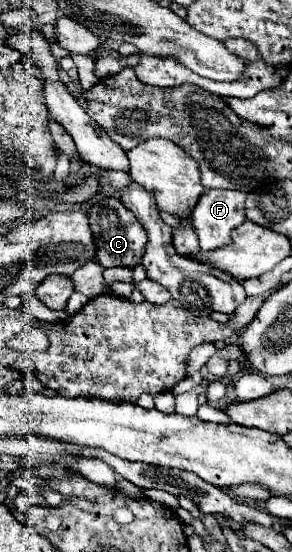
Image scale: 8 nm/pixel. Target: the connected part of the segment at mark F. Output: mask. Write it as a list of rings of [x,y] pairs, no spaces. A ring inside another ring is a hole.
[[[206,190],[202,194],[202,198],[198,200],[192,212],[192,224],[200,240],[200,252],[210,252],[220,246],[228,246],[228,242],[232,240],[230,238],[232,228],[240,226],[246,220],[244,200],[246,200],[246,194],[240,190]]]

